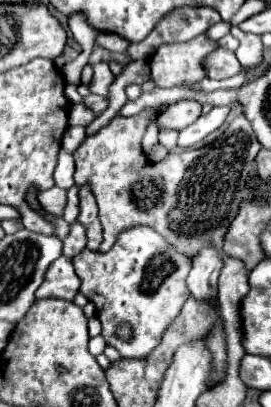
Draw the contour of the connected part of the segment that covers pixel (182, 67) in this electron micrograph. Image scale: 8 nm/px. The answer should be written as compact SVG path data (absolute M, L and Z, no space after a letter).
M205 34L183 44L161 46L149 60L151 80L161 88L195 84L203 80L205 70L201 60L207 52L213 52L213 48L217 48L217 42L211 42Z

